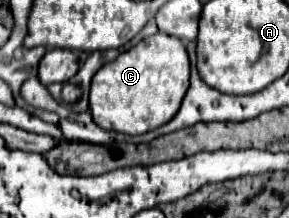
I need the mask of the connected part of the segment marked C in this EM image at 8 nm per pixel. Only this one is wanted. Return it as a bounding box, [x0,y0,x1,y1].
[90,33,190,135]

